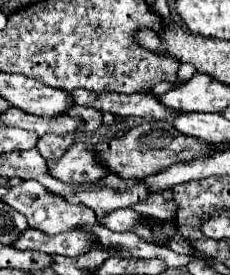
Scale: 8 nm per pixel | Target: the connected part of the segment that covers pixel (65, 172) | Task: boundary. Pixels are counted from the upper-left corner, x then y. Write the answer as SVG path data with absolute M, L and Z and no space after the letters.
M83 141L73 143L61 159L47 161L47 171L51 177L69 185L95 183L109 175L109 171L95 161L93 145L83 145Z

